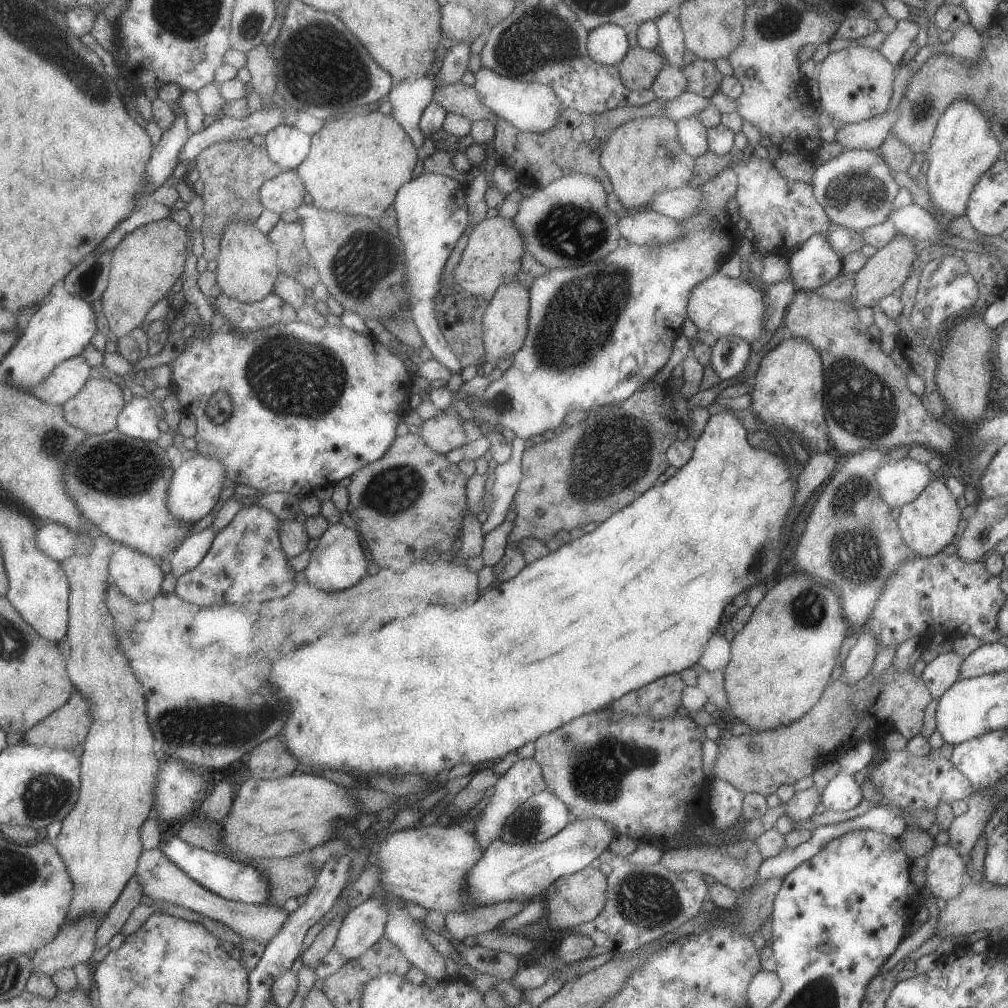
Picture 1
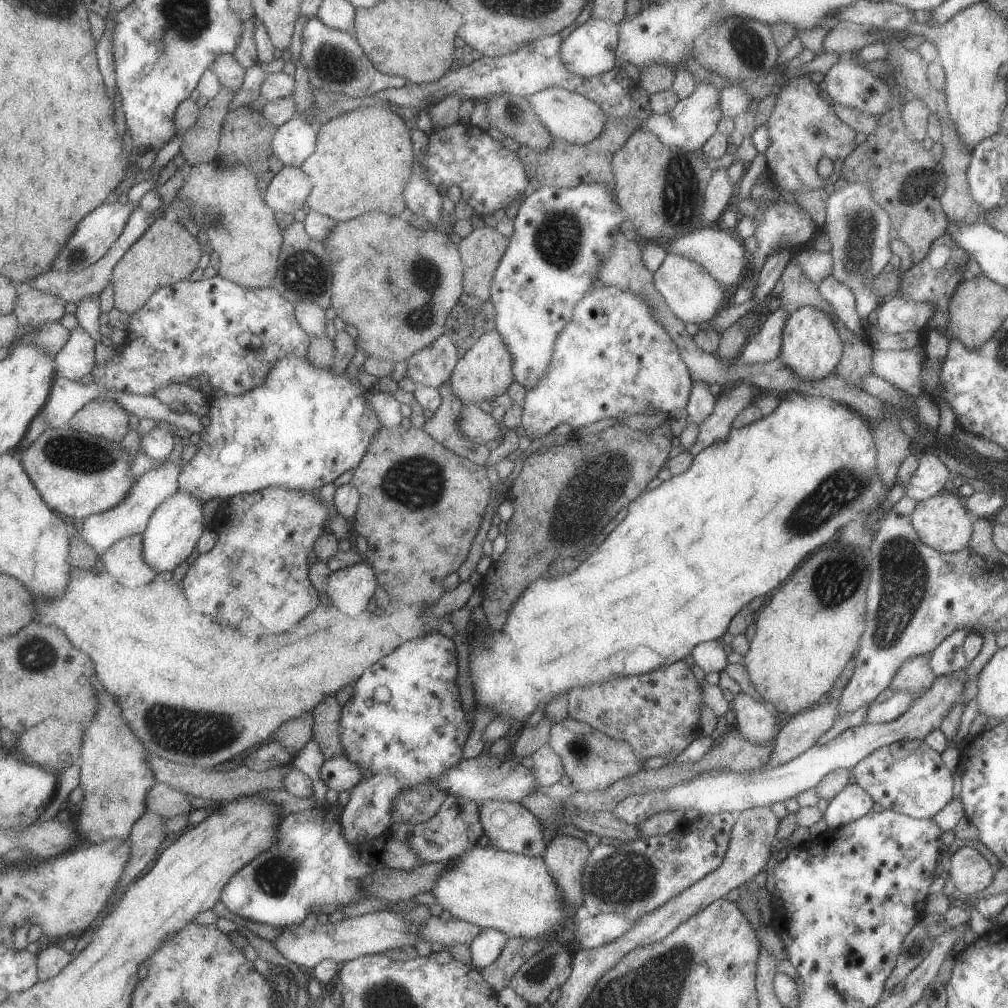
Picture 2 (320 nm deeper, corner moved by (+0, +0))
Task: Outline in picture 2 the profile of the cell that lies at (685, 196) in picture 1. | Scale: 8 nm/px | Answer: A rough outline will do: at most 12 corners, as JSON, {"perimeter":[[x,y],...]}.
{"perimeter":[[713,171],[703,192],[703,226],[719,225],[733,185]]}

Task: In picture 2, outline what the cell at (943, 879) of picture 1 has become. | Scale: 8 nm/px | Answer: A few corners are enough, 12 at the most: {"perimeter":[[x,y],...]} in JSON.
{"perimeter":[[975,850],[950,855],[955,895],[983,891],[995,869]]}

